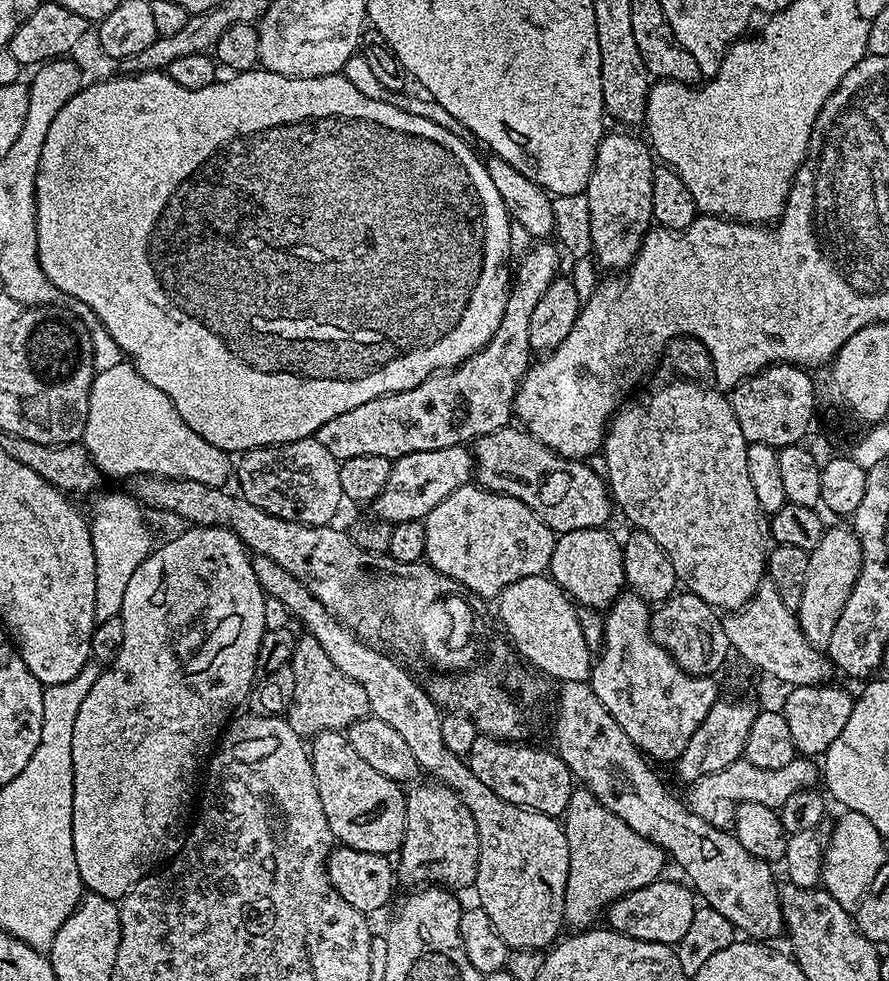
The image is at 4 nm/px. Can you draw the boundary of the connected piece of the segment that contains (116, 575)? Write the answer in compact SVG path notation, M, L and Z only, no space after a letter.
M108 492L105 496L97 495L92 504L92 512L96 517L91 517L90 527L92 529L92 545L94 546L94 558L96 559L96 581L94 582L94 602L96 603L97 621L106 618L114 618L120 615L122 597L126 595L126 582L130 582L130 574L142 566L142 562L152 551L154 541L144 525L145 509L132 499L131 495L120 492Z

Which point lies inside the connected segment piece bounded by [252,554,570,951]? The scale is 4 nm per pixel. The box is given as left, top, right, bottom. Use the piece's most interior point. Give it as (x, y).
(523, 863)

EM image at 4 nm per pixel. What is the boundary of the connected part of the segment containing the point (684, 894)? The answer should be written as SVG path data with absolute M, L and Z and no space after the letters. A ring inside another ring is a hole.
M661 878L650 886L642 886L642 890L618 898L606 910L607 927L646 942L678 945L694 919L698 900L687 883L668 879Z

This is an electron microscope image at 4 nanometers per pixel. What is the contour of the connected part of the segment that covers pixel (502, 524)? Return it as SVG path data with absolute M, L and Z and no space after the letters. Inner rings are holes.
M475 483L462 486L450 494L423 519L426 526L427 563L435 572L448 576L461 589L469 588L484 600L495 601L511 583L549 571L557 539L530 506L518 498L487 492Z

